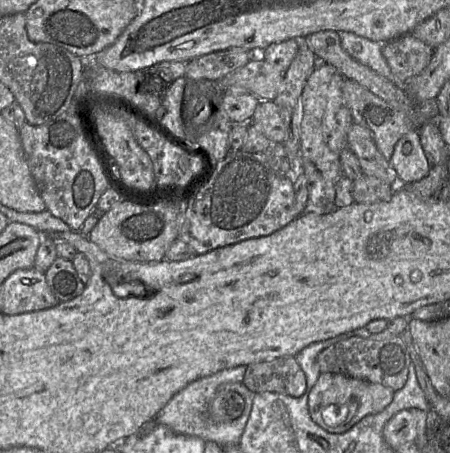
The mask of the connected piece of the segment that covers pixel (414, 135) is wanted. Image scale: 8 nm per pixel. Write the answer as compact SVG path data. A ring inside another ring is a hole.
M417 129L410 130L396 143L389 164L397 175L398 186L420 181L422 175L424 177L429 173L431 165L423 151Z

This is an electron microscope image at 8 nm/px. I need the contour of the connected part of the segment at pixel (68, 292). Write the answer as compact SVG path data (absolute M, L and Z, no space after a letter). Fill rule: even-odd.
M57 256L45 275L49 288L60 302L71 300L84 290L84 283L70 260Z

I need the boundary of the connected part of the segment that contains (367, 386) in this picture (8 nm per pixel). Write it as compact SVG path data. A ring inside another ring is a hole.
M321 373L310 391L308 408L311 419L329 433L350 430L364 417L377 414L392 401L394 391L381 384L351 378L338 373Z

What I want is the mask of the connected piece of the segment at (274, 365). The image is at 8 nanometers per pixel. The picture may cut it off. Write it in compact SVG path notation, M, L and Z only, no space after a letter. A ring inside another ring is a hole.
M295 356L247 366L242 383L255 394L272 392L301 397L306 391L306 376Z

